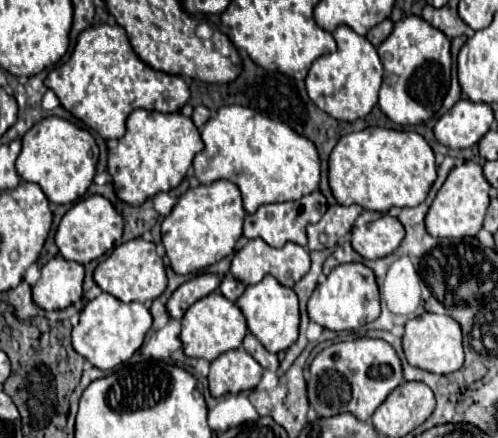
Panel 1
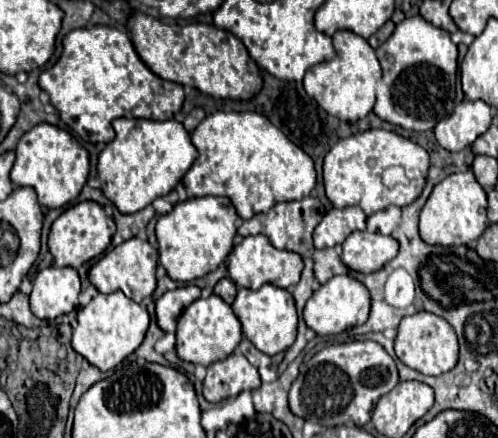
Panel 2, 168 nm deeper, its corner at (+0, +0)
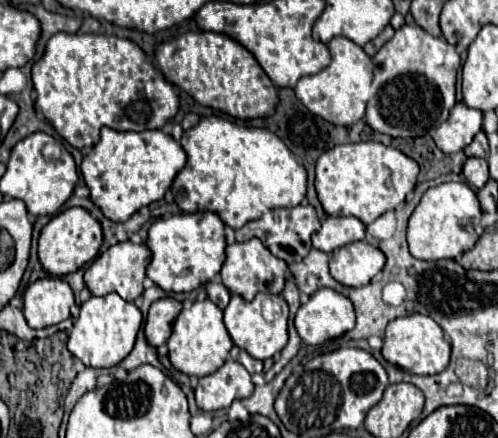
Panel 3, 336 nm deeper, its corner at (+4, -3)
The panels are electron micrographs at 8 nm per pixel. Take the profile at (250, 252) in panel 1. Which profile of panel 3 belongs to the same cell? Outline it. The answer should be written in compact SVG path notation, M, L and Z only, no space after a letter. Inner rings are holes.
M252 238L248 242L234 242L232 246L226 246L226 262L222 266L222 284L242 296L246 302L250 302L258 292L266 292L266 294L280 294L286 282L286 272L288 272L288 264L280 258L276 258L268 248L264 248L264 244L258 238Z

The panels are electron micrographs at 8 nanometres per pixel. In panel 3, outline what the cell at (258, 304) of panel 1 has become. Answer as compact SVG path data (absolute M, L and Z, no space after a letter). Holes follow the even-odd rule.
M232 294L230 298L230 304L226 306L224 310L224 324L226 324L226 330L232 338L232 342L246 350L252 358L256 360L266 360L266 358L272 358L276 352L280 352L286 342L288 342L288 304L280 298L280 296L266 296L266 294L256 294L256 298L252 302L246 302L244 298L240 298L238 294ZM266 298L272 298L272 300L278 300L278 304L282 306L282 314L278 320L274 322L266 322L264 316L262 316L262 302Z

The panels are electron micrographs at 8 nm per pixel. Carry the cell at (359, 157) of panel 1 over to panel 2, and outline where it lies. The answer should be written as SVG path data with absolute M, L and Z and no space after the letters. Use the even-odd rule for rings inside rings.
M368 129L368 131L340 139L324 157L326 197L338 209L358 205L364 209L366 215L382 211L390 205L406 207L420 197L420 193L426 185L428 167L430 167L430 155L418 143L414 143L402 135L396 135L392 131ZM392 165L400 165L406 169L406 177L410 179L410 183L406 187L392 187L390 189L382 183L384 169L388 169Z

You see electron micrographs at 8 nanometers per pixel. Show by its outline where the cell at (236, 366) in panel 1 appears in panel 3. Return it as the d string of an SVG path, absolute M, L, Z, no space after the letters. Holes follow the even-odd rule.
M228 358L214 374L200 378L194 392L200 410L222 410L230 408L236 398L248 398L252 390L254 384L246 368Z

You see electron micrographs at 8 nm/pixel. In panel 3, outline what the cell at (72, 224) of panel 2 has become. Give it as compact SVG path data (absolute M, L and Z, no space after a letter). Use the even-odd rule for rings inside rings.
M68 208L56 214L40 232L38 238L38 260L42 268L52 276L66 276L82 268L86 262L98 256L102 244L102 228L84 208Z

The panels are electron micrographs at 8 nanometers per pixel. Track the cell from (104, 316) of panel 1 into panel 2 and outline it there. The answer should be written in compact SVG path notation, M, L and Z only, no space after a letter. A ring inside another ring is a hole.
M122 291L102 295L98 293L80 313L78 313L78 327L72 333L72 347L80 353L88 363L96 365L100 371L108 371L122 363L134 349L140 347L150 317L144 305L134 303Z

